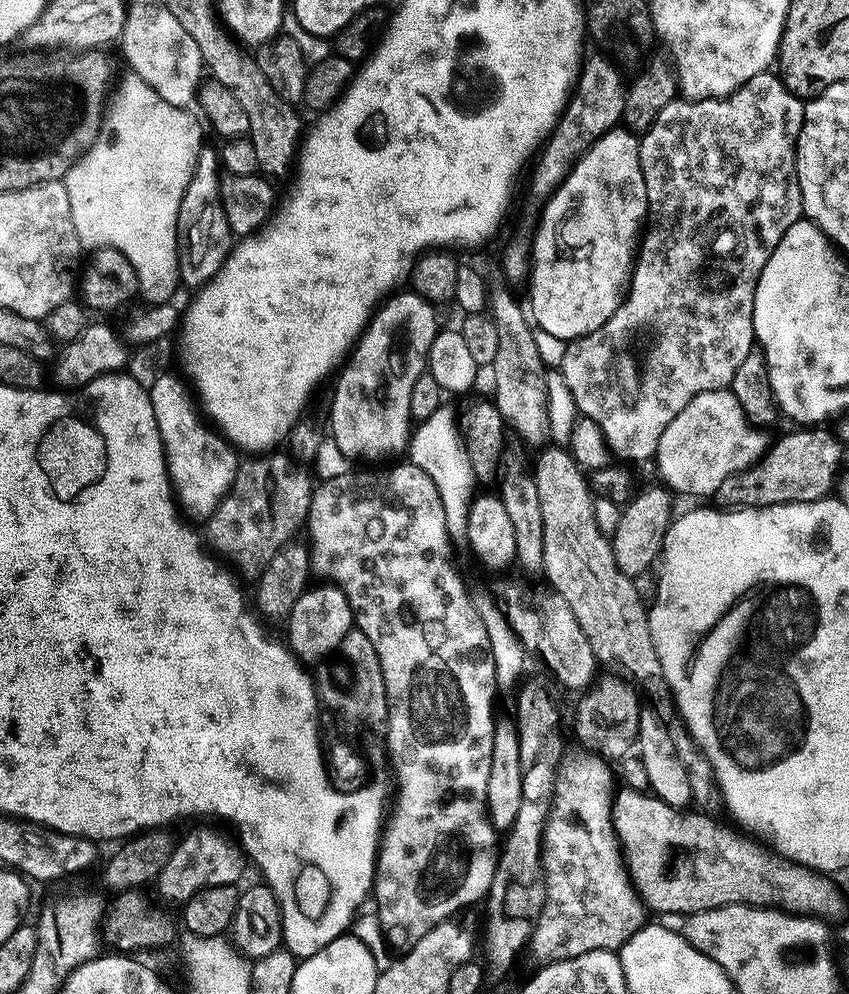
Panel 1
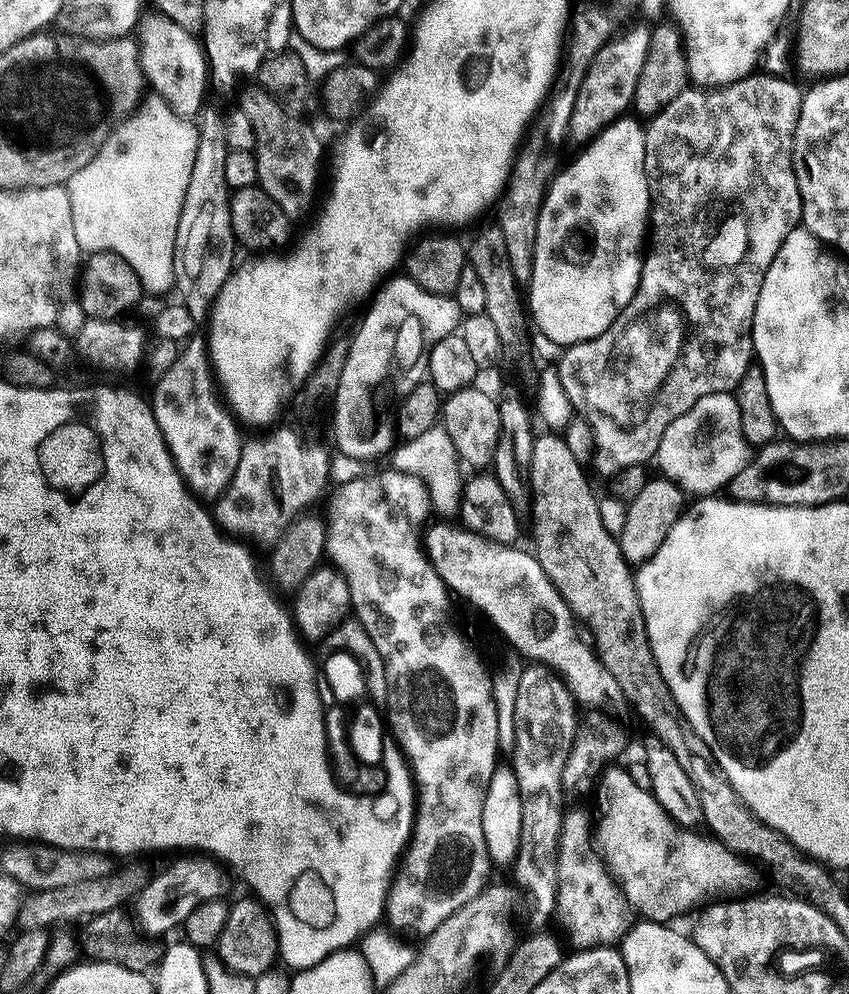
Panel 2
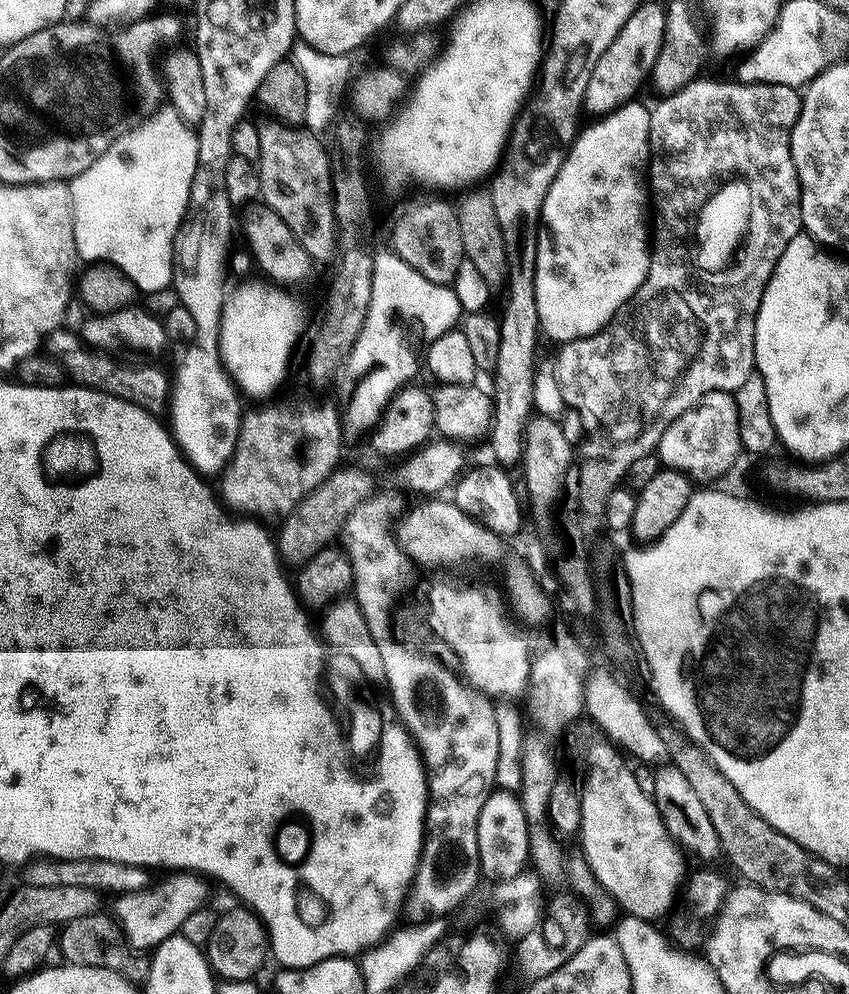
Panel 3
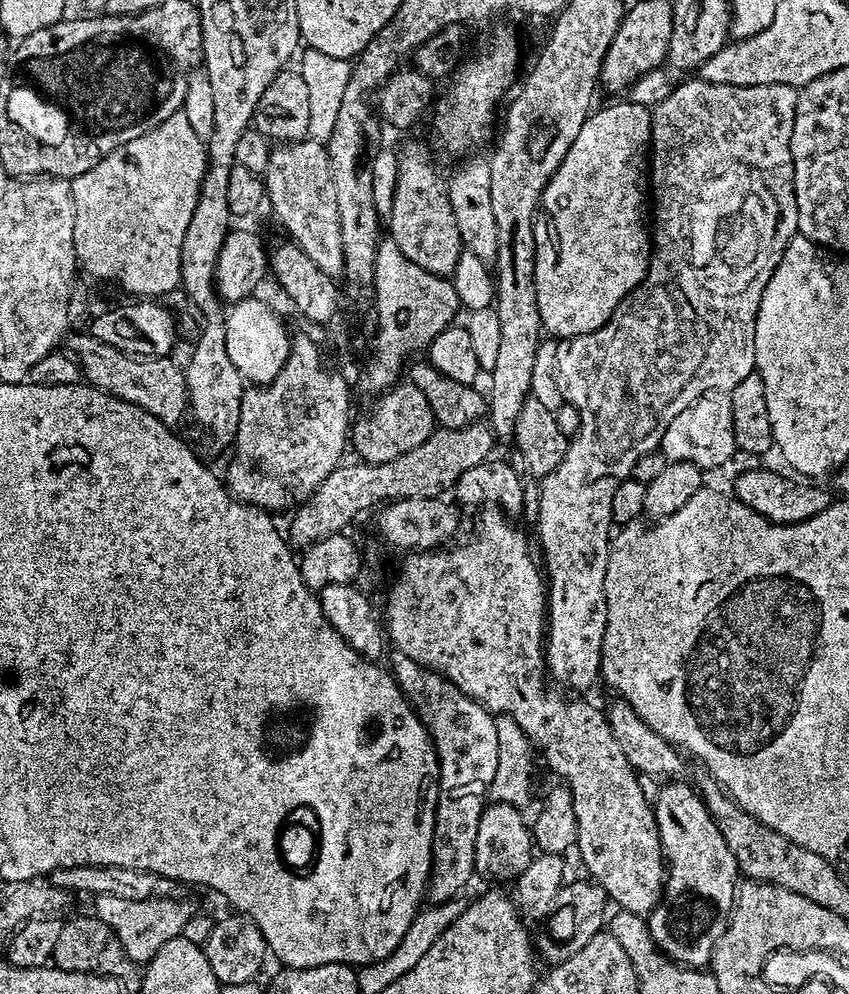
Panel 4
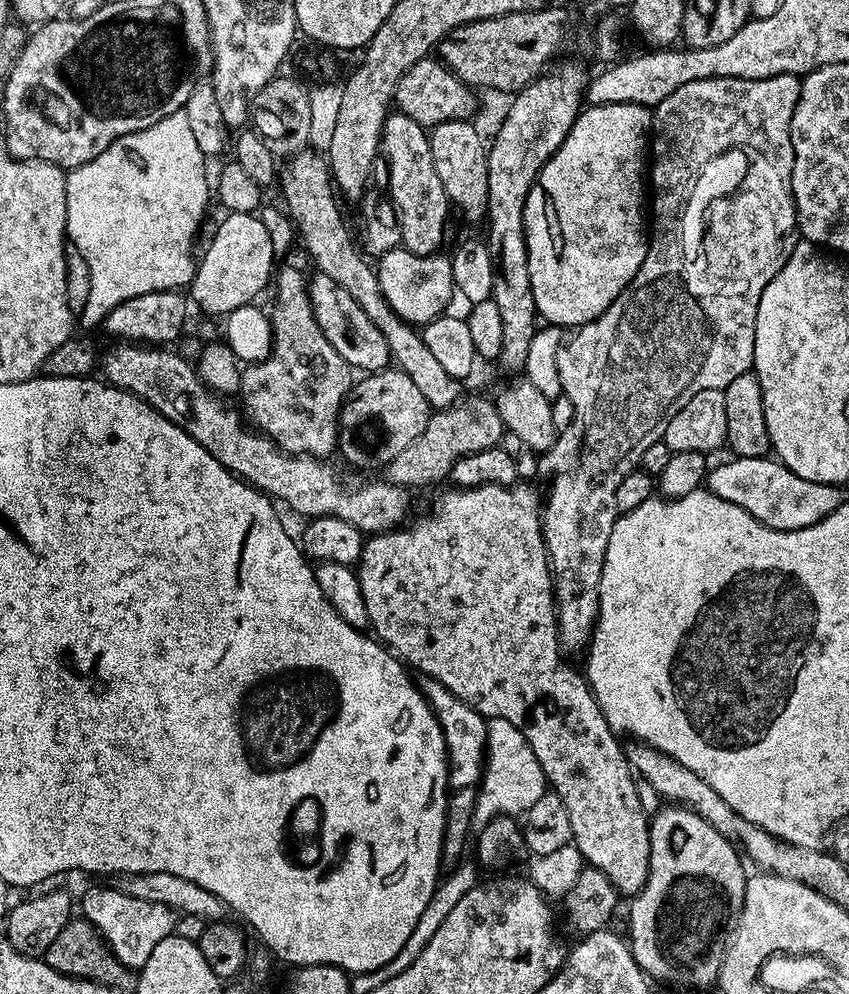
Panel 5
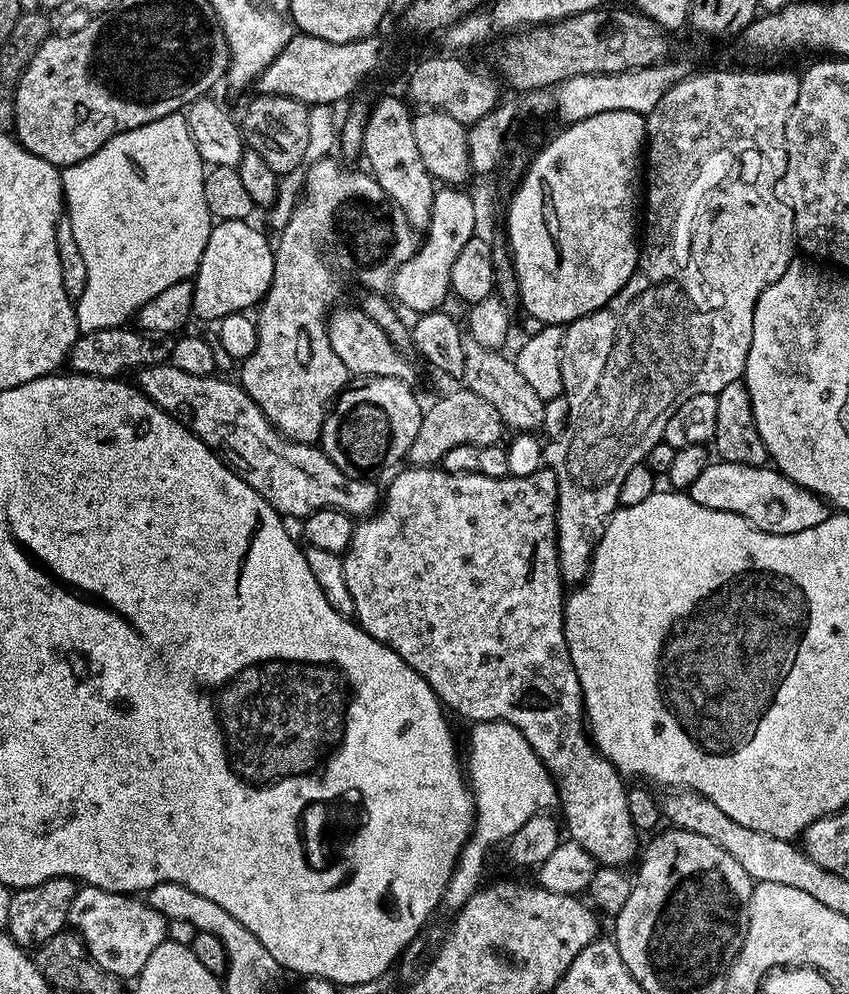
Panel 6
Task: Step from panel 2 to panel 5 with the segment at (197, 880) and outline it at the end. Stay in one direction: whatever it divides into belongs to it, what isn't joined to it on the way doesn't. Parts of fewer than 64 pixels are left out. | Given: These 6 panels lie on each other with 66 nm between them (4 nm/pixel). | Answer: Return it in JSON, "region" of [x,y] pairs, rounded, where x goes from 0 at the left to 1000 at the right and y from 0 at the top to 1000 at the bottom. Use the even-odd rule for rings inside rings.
{"region":[[[108,893],[99,901],[99,906],[93,906],[92,913],[97,916],[98,925],[105,926],[111,933],[118,937],[124,950],[128,956],[139,964],[139,968],[144,968],[150,974],[164,976],[168,974],[177,960],[181,957],[181,952],[190,948],[197,942],[204,941],[210,925],[208,919],[203,914],[191,911],[186,907],[167,907],[167,903],[158,903],[152,901],[150,897],[137,893]]]}

